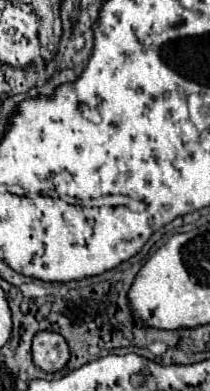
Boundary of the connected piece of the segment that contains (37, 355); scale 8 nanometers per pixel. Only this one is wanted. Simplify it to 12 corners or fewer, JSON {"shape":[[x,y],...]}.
{"shape":[[53,331],[33,339],[33,363],[45,373],[69,361],[67,341]]}

